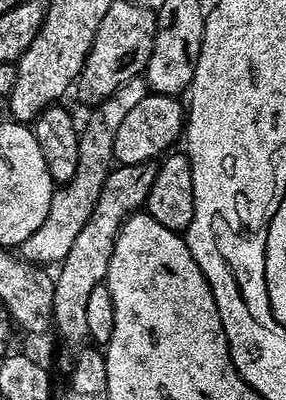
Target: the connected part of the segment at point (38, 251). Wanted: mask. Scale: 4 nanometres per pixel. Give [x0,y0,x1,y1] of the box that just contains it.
[19,74,149,265]

